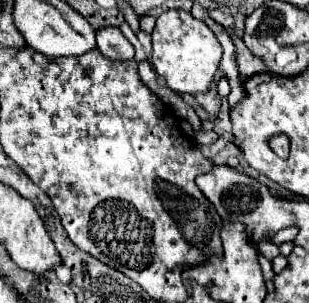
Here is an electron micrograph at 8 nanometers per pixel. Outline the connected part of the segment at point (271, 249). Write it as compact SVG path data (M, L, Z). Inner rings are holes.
M271 238L262 239L258 249L270 261L280 254L279 247L273 243Z

